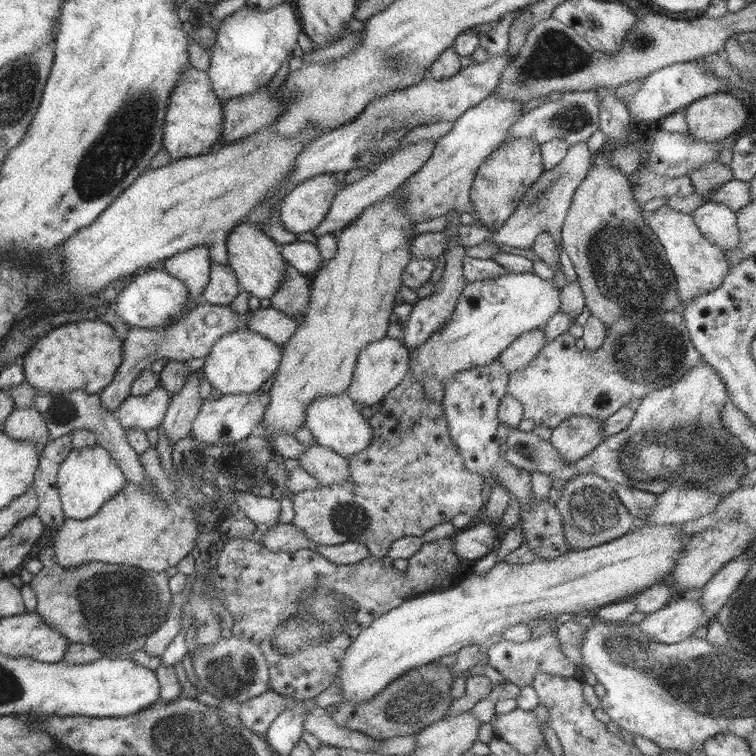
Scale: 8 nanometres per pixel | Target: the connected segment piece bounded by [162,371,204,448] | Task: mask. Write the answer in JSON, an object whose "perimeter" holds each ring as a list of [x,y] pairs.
{"perimeter":[[[192,371],[185,381],[182,390],[176,396],[171,396],[162,424],[172,448],[180,437],[184,438],[191,432],[194,419],[198,416],[204,402],[200,396],[198,371]]]}

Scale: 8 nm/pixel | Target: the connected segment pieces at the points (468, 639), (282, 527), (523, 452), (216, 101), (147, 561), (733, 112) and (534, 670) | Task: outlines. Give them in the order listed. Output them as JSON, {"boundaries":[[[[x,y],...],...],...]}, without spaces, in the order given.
{"boundaries":[[[[648,524],[606,544],[586,550],[570,550],[556,558],[536,558],[526,564],[501,561],[484,574],[476,574],[469,569],[455,587],[406,599],[400,606],[377,618],[352,641],[337,672],[344,699],[341,703],[329,706],[328,712],[334,712],[343,702],[367,701],[382,692],[397,676],[413,668],[434,663],[442,656],[454,654],[470,644],[486,644],[491,636],[504,632],[515,624],[528,624],[530,620],[542,619],[542,616],[550,613],[556,617],[581,610],[595,613],[605,604],[630,599],[655,584],[666,583],[687,545],[687,541],[678,534],[680,529],[681,524]]],[[[278,523],[271,526],[267,533],[257,535],[258,541],[274,552],[296,552],[304,548],[313,548],[311,540],[298,530],[294,523]]],[[[702,361],[678,382],[664,386],[660,390],[649,393],[642,399],[640,406],[635,410],[630,426],[612,434],[604,439],[588,456],[583,456],[576,462],[567,463],[563,456],[552,446],[548,440],[542,440],[532,431],[524,432],[520,429],[510,431],[507,439],[507,462],[516,468],[528,472],[542,472],[549,476],[553,482],[561,487],[571,478],[579,474],[597,474],[613,485],[634,487],[659,495],[672,485],[690,485],[701,489],[712,489],[719,495],[728,495],[739,489],[740,479],[750,469],[744,463],[744,454],[748,450],[724,425],[720,418],[721,408],[730,401],[724,381],[716,374],[711,366]]],[[[191,64],[173,88],[165,116],[163,147],[173,159],[194,157],[215,150],[223,135],[223,101],[214,92],[209,74]]],[[[155,447],[147,448],[139,454],[140,464],[145,474],[157,488],[157,495],[151,495],[140,485],[127,483],[110,500],[107,500],[100,510],[90,518],[84,520],[66,517],[64,524],[58,528],[56,537],[51,542],[55,546],[55,559],[63,567],[70,568],[87,562],[100,561],[108,564],[131,564],[146,570],[156,572],[165,571],[170,566],[176,566],[182,558],[186,558],[196,546],[200,526],[194,514],[195,504],[203,502],[205,494],[199,489],[204,480],[194,475],[195,468],[175,470],[175,474],[167,475],[166,470],[160,465],[160,457]]],[[[726,90],[708,94],[689,104],[684,112],[689,134],[707,141],[719,141],[740,131],[748,110],[742,100]]],[[[556,632],[546,633],[540,639],[528,639],[524,642],[512,642],[501,639],[498,643],[489,643],[488,660],[489,665],[495,668],[505,680],[517,684],[520,688],[532,685],[535,676],[539,672],[574,677],[576,664],[569,662],[563,654]]]]}

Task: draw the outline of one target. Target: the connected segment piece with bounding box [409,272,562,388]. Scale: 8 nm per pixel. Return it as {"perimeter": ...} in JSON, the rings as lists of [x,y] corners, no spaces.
{"perimeter":[[[534,272],[507,274],[496,280],[466,282],[449,322],[444,324],[441,330],[432,334],[430,339],[416,347],[417,352],[415,354],[410,354],[409,370],[417,380],[416,382],[420,384],[420,388],[424,388],[423,378],[428,375],[435,376],[439,380],[438,382],[444,386],[445,380],[448,380],[454,373],[470,367],[490,364],[490,362],[498,359],[501,352],[506,350],[522,334],[531,332],[536,328],[544,328],[552,315],[559,312],[561,308],[562,300],[560,300],[560,291],[556,288],[556,282],[552,282],[552,280],[548,282]]]}

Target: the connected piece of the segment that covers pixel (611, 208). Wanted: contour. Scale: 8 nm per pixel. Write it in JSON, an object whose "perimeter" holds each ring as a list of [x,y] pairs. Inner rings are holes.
{"perimeter":[[[611,150],[595,153],[591,169],[574,193],[562,227],[563,247],[572,260],[586,306],[608,328],[616,318],[644,318],[682,308],[672,267],[634,198],[631,178],[611,163]]]}

